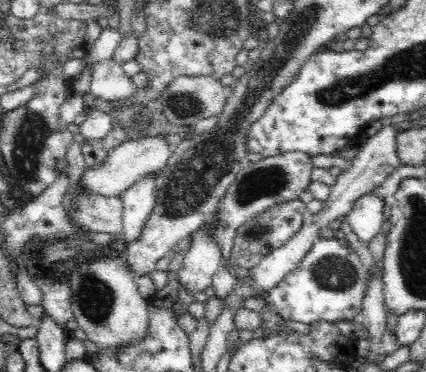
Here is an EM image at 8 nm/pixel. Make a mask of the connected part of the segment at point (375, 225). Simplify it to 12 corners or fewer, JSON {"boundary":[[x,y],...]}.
{"boundary":[[363,195],[346,220],[367,245],[385,219],[384,199]]}

